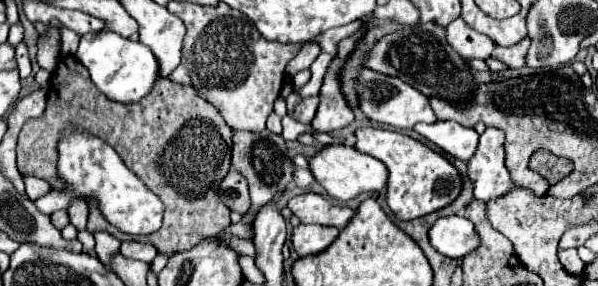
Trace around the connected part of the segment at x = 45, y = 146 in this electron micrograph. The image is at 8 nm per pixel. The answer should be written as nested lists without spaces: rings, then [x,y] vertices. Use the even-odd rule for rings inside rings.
[[[61,57],[55,73],[51,75],[51,89],[57,93],[49,93],[45,113],[37,119],[29,119],[19,133],[19,171],[41,177],[51,185],[55,177],[55,145],[59,133],[67,123],[75,123],[103,137],[119,157],[123,157],[125,165],[147,181],[147,187],[151,187],[151,191],[165,203],[165,219],[159,233],[139,236],[119,233],[119,229],[111,229],[111,225],[107,225],[107,219],[99,215],[95,205],[89,205],[89,231],[107,231],[119,241],[151,243],[161,255],[171,257],[173,253],[191,249],[201,239],[217,235],[231,225],[229,209],[221,203],[217,187],[231,167],[233,129],[209,101],[197,95],[193,85],[175,83],[165,77],[155,85],[155,93],[139,105],[119,105],[115,101],[107,101],[107,97],[95,89],[87,69],[75,57]]]

